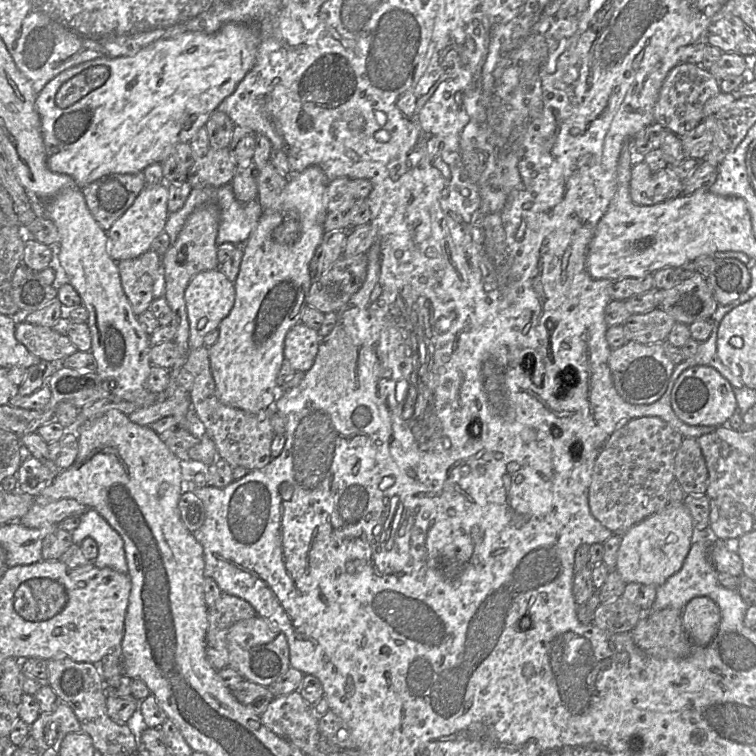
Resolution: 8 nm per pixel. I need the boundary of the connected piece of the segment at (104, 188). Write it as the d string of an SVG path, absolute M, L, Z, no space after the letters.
M144 171L109 174L82 188L89 211L105 231L134 203L145 188Z

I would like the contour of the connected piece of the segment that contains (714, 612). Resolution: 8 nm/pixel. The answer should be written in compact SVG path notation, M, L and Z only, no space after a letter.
M708 597L691 599L683 608L682 626L694 646L708 645L718 631L721 612Z

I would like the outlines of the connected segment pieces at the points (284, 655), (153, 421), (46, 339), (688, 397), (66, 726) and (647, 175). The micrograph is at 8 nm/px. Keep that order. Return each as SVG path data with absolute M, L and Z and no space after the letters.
M257 614L234 623L227 631L226 644L229 667L253 683L268 687L290 668L290 651L286 635L276 625Z
M190 398L185 400L159 400L155 404L128 414L128 418L138 425L148 427L157 434L183 427L185 417L193 424Z
M23 320L16 325L15 338L32 354L47 362L63 360L78 351L67 335Z
M697 365L683 371L673 386L671 406L676 416L686 424L722 426L737 410L734 387L715 368Z
M65 703L59 704L52 713L41 713L30 726L30 734L39 754L53 750L58 755L65 736L80 731L79 720L72 708Z
M639 159L632 168L629 193L635 204L657 204L682 195L683 190L683 181L671 167L653 170L643 159Z

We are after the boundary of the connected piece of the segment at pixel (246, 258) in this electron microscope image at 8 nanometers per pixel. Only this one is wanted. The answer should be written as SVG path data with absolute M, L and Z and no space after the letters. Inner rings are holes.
M310 166L302 172L292 173L288 178L287 186L285 187L283 193L279 197L278 203L275 207L272 207L273 211L265 211L263 213L258 225L251 233L249 239L243 245L243 257L240 264L239 272L236 280L233 282L235 287L235 301L233 308L229 312L229 314L221 321L218 326L219 335L217 341L209 347L209 360L211 373L215 382L216 392L219 399L226 405L232 406L234 408L238 408L244 410L249 413L261 413L263 411L268 411L273 409L273 406L276 402L276 399L279 394L279 387L277 385L276 379L277 375L283 365L284 362L284 340L287 332L296 324L300 322L300 313L305 304L305 296L308 293L311 284L313 282L313 276L310 271L310 263L313 259L314 253L317 247L323 240L323 236L325 234L323 223L325 217L327 215L327 209L325 206L325 191L329 184L330 180L323 172L323 170L318 166ZM288 216L295 216L298 220L299 225L299 233L295 240L292 242L279 242L274 237L274 230L283 224L285 219Z

